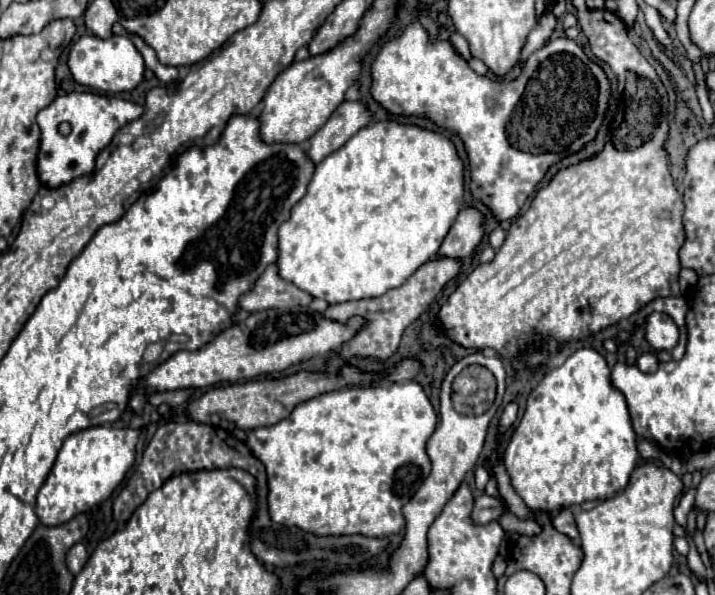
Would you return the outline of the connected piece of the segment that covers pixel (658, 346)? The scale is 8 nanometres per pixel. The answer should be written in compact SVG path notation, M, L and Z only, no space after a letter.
M650 313L646 319L644 337L656 351L672 351L678 343L678 327L666 313Z

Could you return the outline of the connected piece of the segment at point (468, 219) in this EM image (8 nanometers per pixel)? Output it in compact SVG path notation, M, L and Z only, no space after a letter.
M472 207L462 209L458 213L452 229L448 231L444 243L440 245L438 257L450 257L450 259L470 257L484 235L482 221L484 221L484 217L476 209L472 209Z

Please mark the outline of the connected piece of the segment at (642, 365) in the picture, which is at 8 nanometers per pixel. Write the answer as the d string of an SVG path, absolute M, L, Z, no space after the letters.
M642 353L638 357L638 369L644 373L656 373L656 369L658 369L656 353Z

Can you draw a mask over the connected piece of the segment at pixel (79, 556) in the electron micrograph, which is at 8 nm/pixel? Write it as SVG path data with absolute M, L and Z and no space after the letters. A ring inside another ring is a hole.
M76 543L76 545L68 551L68 555L66 555L66 565L68 565L68 569L76 575L76 573L84 567L86 559L88 559L86 547L84 547L82 543Z

